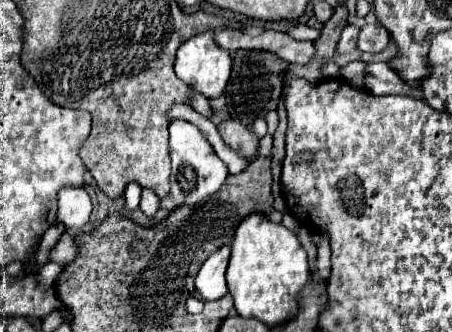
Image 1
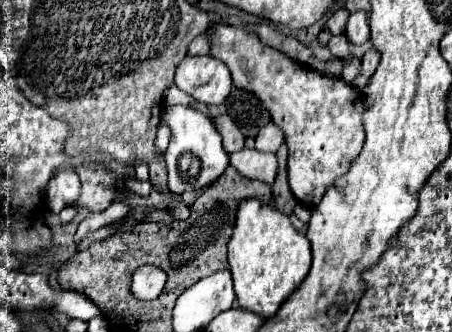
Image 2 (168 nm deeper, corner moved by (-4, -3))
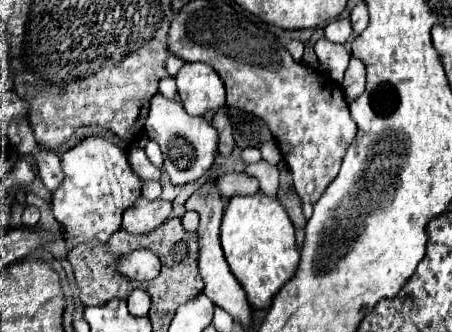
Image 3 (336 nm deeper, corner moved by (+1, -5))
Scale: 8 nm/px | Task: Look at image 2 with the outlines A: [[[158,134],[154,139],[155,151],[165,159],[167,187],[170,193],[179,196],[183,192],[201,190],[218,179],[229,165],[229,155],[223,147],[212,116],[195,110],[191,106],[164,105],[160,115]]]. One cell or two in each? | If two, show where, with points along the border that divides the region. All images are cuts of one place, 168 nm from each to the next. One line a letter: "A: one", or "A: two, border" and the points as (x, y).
A: two, border (160, 125), (163, 124), (169, 132), (168, 143), (161, 154)

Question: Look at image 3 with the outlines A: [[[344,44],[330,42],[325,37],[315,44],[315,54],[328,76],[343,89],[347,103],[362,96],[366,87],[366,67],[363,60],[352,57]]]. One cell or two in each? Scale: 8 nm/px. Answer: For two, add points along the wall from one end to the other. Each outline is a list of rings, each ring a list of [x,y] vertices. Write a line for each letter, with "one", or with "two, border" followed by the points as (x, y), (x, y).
A: two, border (352, 57), (349, 60), (340, 84)

